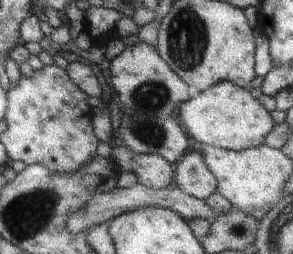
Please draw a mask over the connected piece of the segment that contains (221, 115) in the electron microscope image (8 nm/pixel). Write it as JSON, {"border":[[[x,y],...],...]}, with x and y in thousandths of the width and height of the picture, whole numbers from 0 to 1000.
{"border":[[[782,319],[744,323],[672,378],[625,398],[608,417],[608,465],[645,512],[648,535],[693,571],[720,571],[785,594],[826,594],[898,567],[911,520],[932,512],[939,480],[898,413],[836,343]]]}

